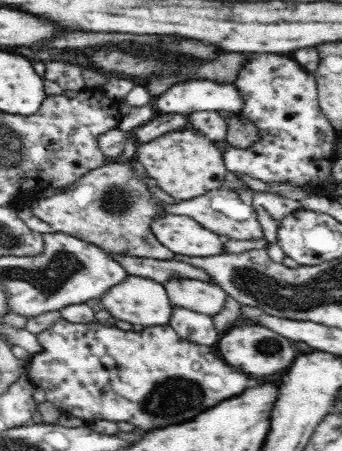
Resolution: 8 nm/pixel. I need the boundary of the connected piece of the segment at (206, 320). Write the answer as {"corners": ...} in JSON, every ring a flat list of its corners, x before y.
{"corners":[[175,307,169,324,181,338,195,345,213,347,221,340,212,318,193,310]]}

